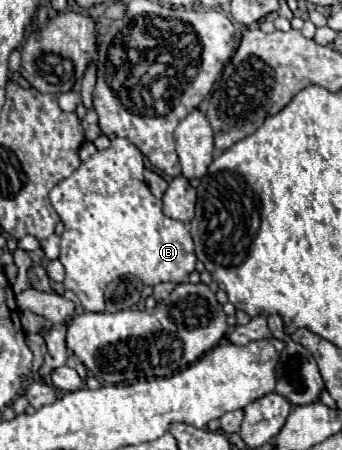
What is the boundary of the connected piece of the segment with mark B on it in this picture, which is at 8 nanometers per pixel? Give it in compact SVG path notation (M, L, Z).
M113 139L107 149L97 149L79 169L57 183L49 191L49 199L61 217L65 231L61 235L61 255L59 261L65 267L65 289L73 291L85 311L105 311L103 291L105 287L121 275L135 275L145 281L145 285L157 285L159 281L187 283L189 273L195 269L193 239L185 223L165 217L163 203L153 197L143 181L143 155L129 139Z

